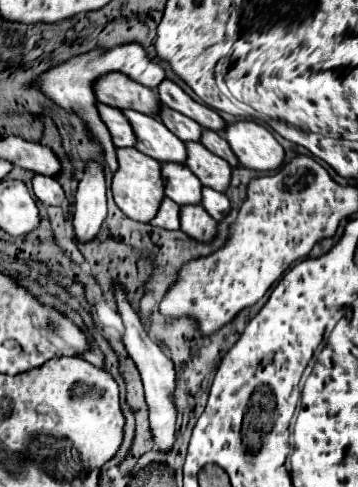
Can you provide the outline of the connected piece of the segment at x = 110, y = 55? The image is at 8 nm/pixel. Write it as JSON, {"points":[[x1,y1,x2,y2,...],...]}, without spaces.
{"points":[[126,44,126,46,118,46,114,50,106,50,106,52,92,50,88,54,72,58,70,62,64,62,58,68,52,68,46,74,42,74,38,88,50,100,54,100,58,106,96,106,98,98,94,94,94,82,98,82,98,78,102,78,102,74,110,74,110,72,122,72,128,78,132,78,148,88,156,88,164,80,164,70,158,66,158,62,148,58,146,50,140,44]]}

